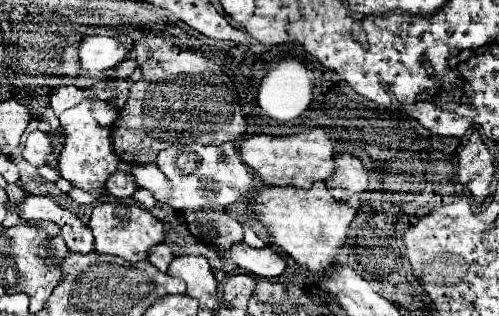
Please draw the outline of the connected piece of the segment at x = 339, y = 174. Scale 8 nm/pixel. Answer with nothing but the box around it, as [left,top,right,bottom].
[326,154,368,198]

